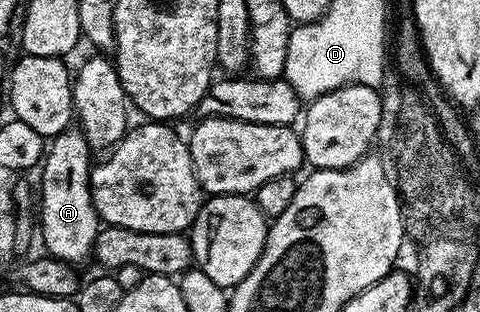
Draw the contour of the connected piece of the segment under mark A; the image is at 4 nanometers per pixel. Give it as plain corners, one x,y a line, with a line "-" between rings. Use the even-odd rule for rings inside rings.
66,132
57,135
48,143
41,170
39,188
39,238
45,241
50,255
60,262
78,264
85,262
94,253
97,245
99,219
93,203
93,189
89,172
95,165
94,155
85,135
81,132

